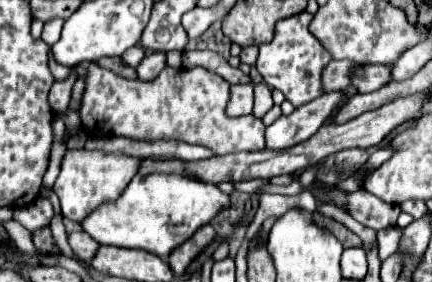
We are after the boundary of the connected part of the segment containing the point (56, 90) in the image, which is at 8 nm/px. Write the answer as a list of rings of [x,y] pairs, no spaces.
[[[73,70],[65,80],[55,80],[53,86],[51,86],[51,92],[49,92],[49,102],[53,106],[53,110],[57,114],[63,114],[67,108],[69,108],[69,102],[71,102],[71,88],[75,84],[75,78],[77,78],[76,72]]]

